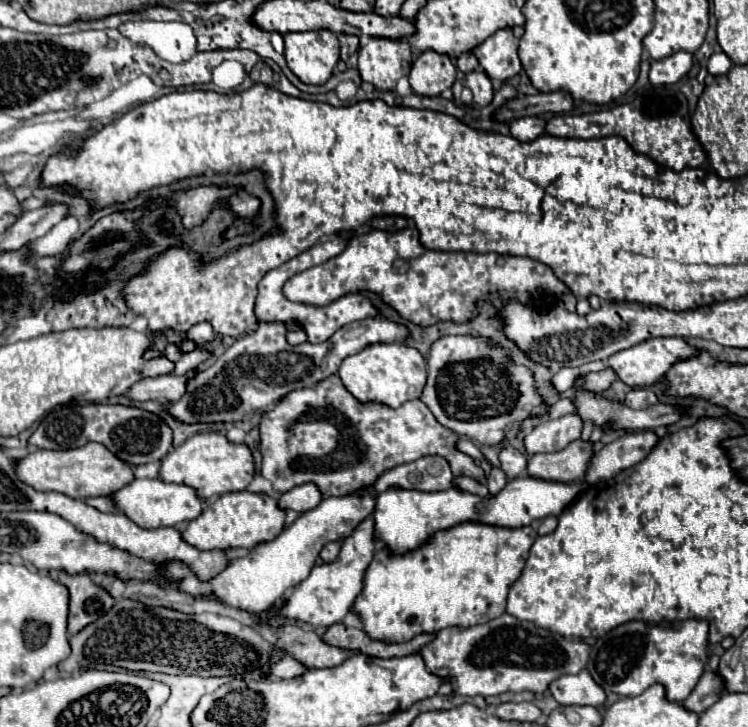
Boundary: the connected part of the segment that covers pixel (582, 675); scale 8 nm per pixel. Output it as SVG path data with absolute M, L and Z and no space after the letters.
M582 670L578 674L564 674L548 686L558 704L564 706L600 706L606 700L604 690Z

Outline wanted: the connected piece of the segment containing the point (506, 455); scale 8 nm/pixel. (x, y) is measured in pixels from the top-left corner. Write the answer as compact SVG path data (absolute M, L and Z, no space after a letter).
M506 444L500 450L500 468L506 472L508 478L516 478L518 474L522 474L526 470L526 456Z

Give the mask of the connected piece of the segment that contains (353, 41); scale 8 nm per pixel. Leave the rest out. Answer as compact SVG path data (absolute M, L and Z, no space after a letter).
M336 34L336 36L340 42L340 56L346 62L354 52L358 52L360 40L358 40L358 36L348 36L348 34Z

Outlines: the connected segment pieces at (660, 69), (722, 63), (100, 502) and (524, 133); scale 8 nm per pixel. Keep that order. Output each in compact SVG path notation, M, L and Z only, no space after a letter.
M676 52L668 58L654 60L650 66L650 82L652 84L674 84L692 68L690 52Z
M718 52L718 54L712 54L710 60L708 60L708 72L714 74L714 76L720 76L720 74L728 74L732 68L732 60L724 54L724 52Z
M86 498L84 500L88 506L94 506L100 512L116 512L116 508L112 506L110 498Z
M530 116L530 118L518 118L510 124L510 134L518 140L534 140L544 134L546 122L540 116Z

